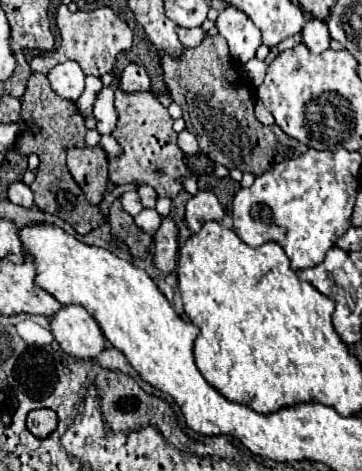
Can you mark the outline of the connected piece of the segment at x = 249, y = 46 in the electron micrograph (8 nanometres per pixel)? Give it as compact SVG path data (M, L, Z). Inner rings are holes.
M226 7L218 15L216 27L218 33L228 41L230 53L240 65L250 61L256 49L262 45L260 31L256 29L256 25L242 11L236 11L234 7Z

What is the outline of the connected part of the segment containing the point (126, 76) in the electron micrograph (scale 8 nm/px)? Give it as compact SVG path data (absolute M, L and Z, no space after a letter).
M128 65L120 77L120 88L122 91L146 91L150 89L150 79L144 67Z

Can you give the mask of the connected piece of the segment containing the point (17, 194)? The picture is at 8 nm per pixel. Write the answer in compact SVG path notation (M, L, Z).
M22 181L12 183L8 187L8 199L12 203L16 203L16 205L22 205L22 207L32 207L32 203L34 203L34 195L32 195L30 187L26 183L22 183Z

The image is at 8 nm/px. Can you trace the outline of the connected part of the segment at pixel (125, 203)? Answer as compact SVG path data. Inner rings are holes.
M128 191L128 193L122 193L122 207L132 215L136 217L144 207L142 207L142 201L140 201L140 195L138 191Z

